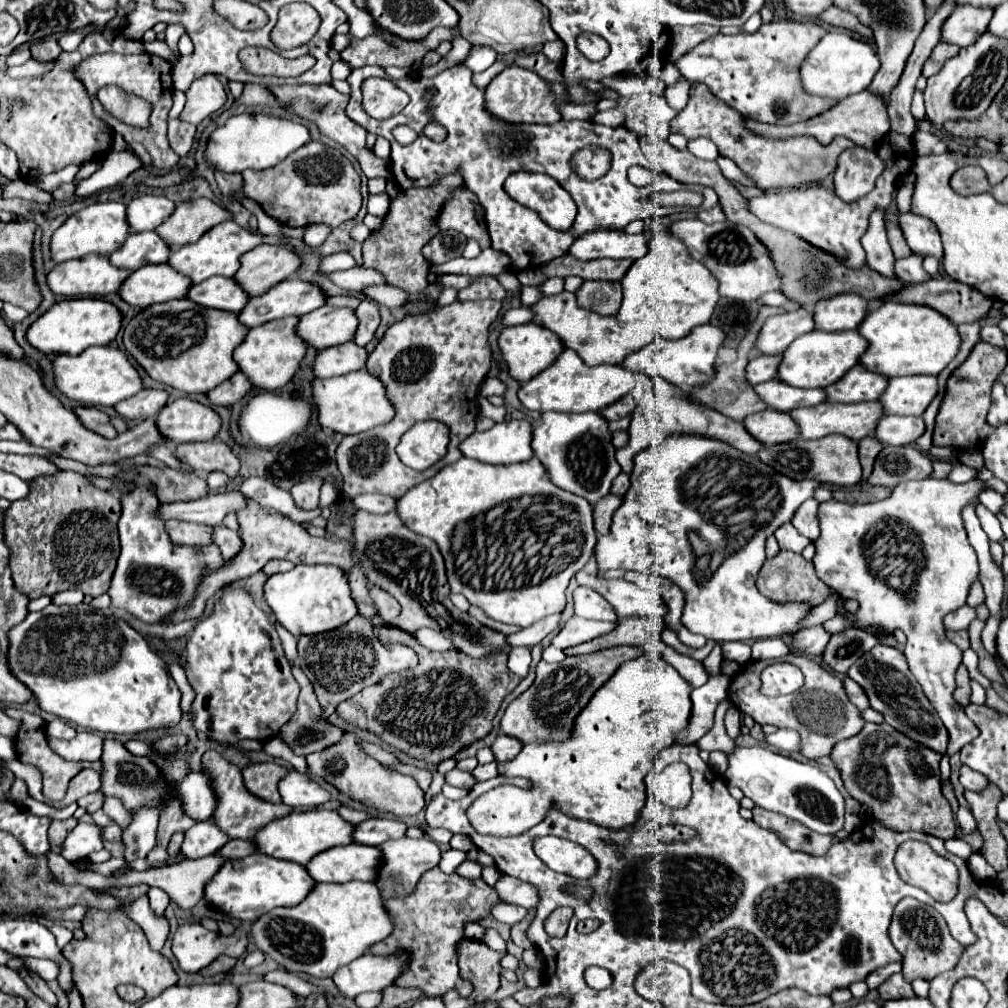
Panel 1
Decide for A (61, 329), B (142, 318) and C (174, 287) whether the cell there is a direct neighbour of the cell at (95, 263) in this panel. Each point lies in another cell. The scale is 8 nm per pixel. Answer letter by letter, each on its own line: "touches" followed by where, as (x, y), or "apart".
A: touches (83, 297)
B: apart
C: touches (123, 282)

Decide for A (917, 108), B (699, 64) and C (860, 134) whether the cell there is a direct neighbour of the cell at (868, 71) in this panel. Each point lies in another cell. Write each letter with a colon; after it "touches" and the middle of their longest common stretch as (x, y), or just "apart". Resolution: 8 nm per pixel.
A: apart
B: touches (801, 78)
C: touches (851, 94)

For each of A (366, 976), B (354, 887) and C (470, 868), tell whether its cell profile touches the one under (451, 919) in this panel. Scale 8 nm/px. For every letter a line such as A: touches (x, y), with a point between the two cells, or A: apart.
A: touches (381, 952)
B: touches (393, 926)
C: touches (467, 877)

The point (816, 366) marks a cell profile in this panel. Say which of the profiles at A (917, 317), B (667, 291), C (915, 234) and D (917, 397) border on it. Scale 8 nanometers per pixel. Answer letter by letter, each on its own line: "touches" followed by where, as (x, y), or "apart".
A: touches (867, 344)
B: apart
C: apart
D: apart

